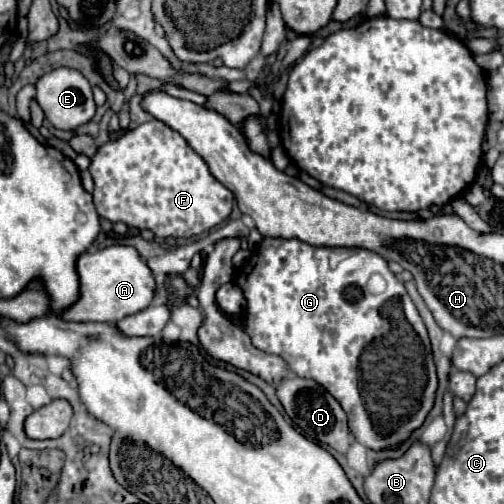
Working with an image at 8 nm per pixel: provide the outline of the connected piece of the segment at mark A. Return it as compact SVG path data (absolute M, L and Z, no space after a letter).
M113 245L99 251L87 251L77 261L77 273L81 281L81 297L63 313L63 319L67 321L117 323L123 317L147 309L157 293L155 277L135 247Z

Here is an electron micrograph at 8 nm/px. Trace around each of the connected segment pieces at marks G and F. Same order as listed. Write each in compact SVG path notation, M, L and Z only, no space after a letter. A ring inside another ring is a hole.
M265 237L253 257L237 271L235 283L245 291L247 297L245 331L249 333L253 345L267 353L279 355L299 377L313 379L323 385L345 409L349 417L349 431L363 447L373 451L397 449L415 429L423 425L429 411L433 409L439 385L431 343L425 323L417 313L411 297L407 295L405 285L389 271L387 261L381 255L369 253L367 249L315 247L305 245L303 241L281 241ZM373 273L385 277L387 281L387 289L379 295L367 289L367 281ZM351 285L361 287L363 299L347 299L347 289ZM393 299L397 299L397 305L401 305L403 317L389 321L379 313L379 309L383 309ZM389 331L393 331L393 345L373 345L375 339L385 337Z
M151 119L127 131L115 141L103 143L91 159L89 173L95 181L93 201L101 217L113 223L123 221L125 225L135 229L149 229L161 239L195 237L203 231L209 231L229 217L235 201L235 195L209 173L207 163L187 145L187 141L177 131L169 129L157 119Z

